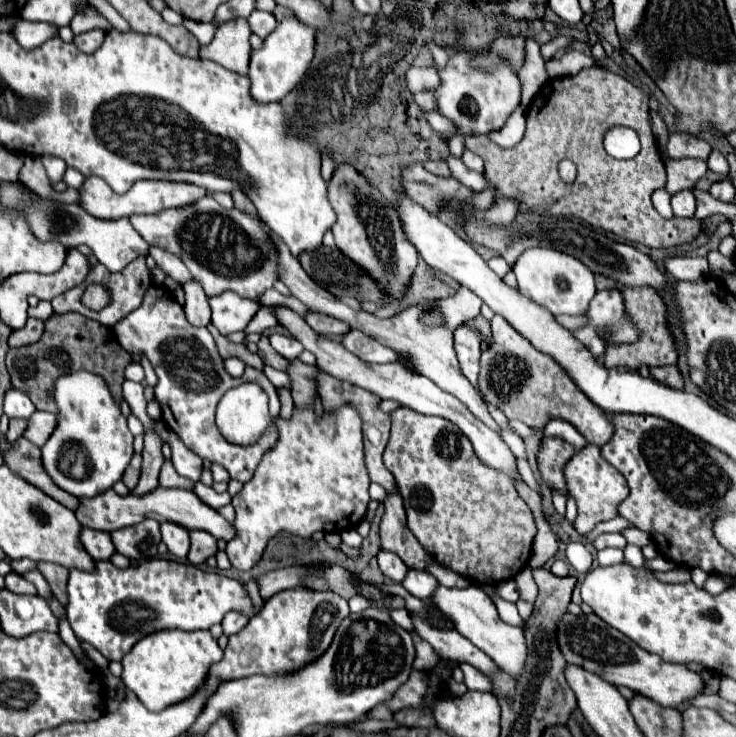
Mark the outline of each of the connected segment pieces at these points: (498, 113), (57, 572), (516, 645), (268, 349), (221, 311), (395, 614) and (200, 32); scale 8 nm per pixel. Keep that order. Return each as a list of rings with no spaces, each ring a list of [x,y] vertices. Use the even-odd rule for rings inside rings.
[[[455,53],[449,57],[449,63],[441,75],[441,85],[435,91],[439,113],[453,119],[461,133],[489,133],[495,129],[501,129],[509,115],[519,107],[521,89],[517,73],[511,71],[507,65],[497,67],[491,73],[481,73],[469,67],[469,57],[475,53]]]
[[[37,563],[37,569],[45,575],[45,579],[51,585],[53,595],[65,607],[67,605],[67,579],[69,579],[69,571],[65,567],[61,567],[61,565],[55,565],[55,563]]]
[[[469,585],[467,589],[447,589],[447,587],[439,587],[433,593],[433,601],[435,605],[455,623],[455,629],[467,637],[475,647],[479,647],[481,651],[485,651],[503,671],[507,671],[513,677],[521,677],[525,671],[525,661],[527,661],[527,641],[525,641],[525,633],[521,627],[513,627],[507,625],[499,619],[497,611],[495,611],[495,603],[491,601],[491,597],[475,587]]]
[[[261,335],[261,339],[259,339],[259,357],[263,359],[265,365],[271,365],[271,367],[281,369],[281,371],[285,371],[285,369],[289,367],[289,363],[291,363],[291,361],[287,361],[283,355],[279,355],[279,353],[271,347],[267,335]]]
[[[225,291],[223,295],[215,295],[209,299],[211,305],[211,321],[219,329],[219,333],[229,335],[233,331],[243,331],[259,305],[251,299]]]
[[[393,609],[389,612],[389,615],[391,619],[393,619],[393,621],[396,622],[397,625],[403,627],[403,629],[409,632],[415,631],[415,627],[407,609]]]
[[[185,19],[183,25],[197,37],[197,41],[199,41],[201,45],[207,45],[207,43],[213,39],[213,35],[215,35],[215,31],[217,31],[217,27],[219,27],[219,25],[213,25],[213,21],[201,23],[201,21],[191,21],[191,19]]]

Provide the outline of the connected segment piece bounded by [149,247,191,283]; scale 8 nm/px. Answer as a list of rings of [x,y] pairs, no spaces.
[[[149,247],[149,255],[155,259],[157,267],[161,267],[175,281],[181,283],[181,281],[191,279],[189,269],[183,265],[183,261],[177,255],[173,255],[173,253],[165,251],[165,249],[159,249],[159,247]]]

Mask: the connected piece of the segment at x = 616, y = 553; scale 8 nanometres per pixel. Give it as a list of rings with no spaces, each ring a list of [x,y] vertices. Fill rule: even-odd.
[[[603,549],[597,553],[599,565],[615,565],[623,561],[623,551],[621,549]]]

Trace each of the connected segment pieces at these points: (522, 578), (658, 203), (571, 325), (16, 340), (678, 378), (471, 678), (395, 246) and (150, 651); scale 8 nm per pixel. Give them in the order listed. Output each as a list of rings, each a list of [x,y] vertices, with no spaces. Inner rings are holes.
[[[523,567],[523,571],[519,571],[515,581],[517,581],[517,589],[519,589],[519,599],[523,599],[523,601],[537,599],[537,587],[531,577],[531,567]]]
[[[657,189],[657,191],[653,193],[653,205],[655,205],[655,209],[659,211],[659,215],[665,217],[665,219],[671,219],[671,217],[673,217],[669,199],[671,199],[671,193],[667,193],[667,189]]]
[[[557,315],[555,319],[557,319],[563,327],[571,329],[571,331],[575,331],[575,329],[579,329],[579,327],[583,327],[583,325],[587,323],[587,317],[565,317],[565,315]]]
[[[29,317],[25,327],[17,329],[11,333],[9,337],[9,345],[11,347],[21,347],[21,345],[29,345],[29,343],[35,343],[39,341],[39,337],[43,335],[43,327],[45,323],[41,319],[35,319],[35,317]]]
[[[665,365],[665,367],[651,367],[651,375],[659,379],[665,385],[671,385],[675,389],[683,387],[683,375],[677,365]]]
[[[461,663],[459,667],[465,673],[467,689],[471,689],[471,691],[491,691],[491,681],[479,669],[471,667],[469,663]]]
[[[339,163],[329,179],[329,201],[337,213],[337,221],[333,225],[335,245],[351,261],[371,273],[393,297],[393,301],[401,299],[417,267],[417,249],[407,241],[393,203],[387,201],[383,193],[375,189],[351,163]]]
[[[157,631],[141,639],[121,661],[123,683],[149,711],[163,711],[193,697],[207,681],[213,663],[223,657],[221,647],[209,631]]]

